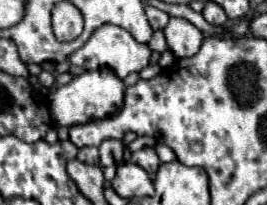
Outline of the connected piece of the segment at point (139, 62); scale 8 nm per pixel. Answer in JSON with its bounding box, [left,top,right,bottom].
[69,24,151,78]

